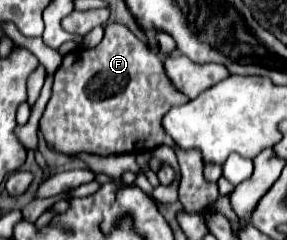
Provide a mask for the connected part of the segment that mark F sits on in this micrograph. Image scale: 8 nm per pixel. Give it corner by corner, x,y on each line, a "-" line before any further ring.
108,23
104,39
94,49
76,49
64,55
62,65
54,73
52,97
40,119
40,129
48,143
66,155
104,153
104,151
150,151
160,141
170,141
160,125
170,107
182,105
188,99
172,89
164,75
164,65
158,53
150,51
128,27

